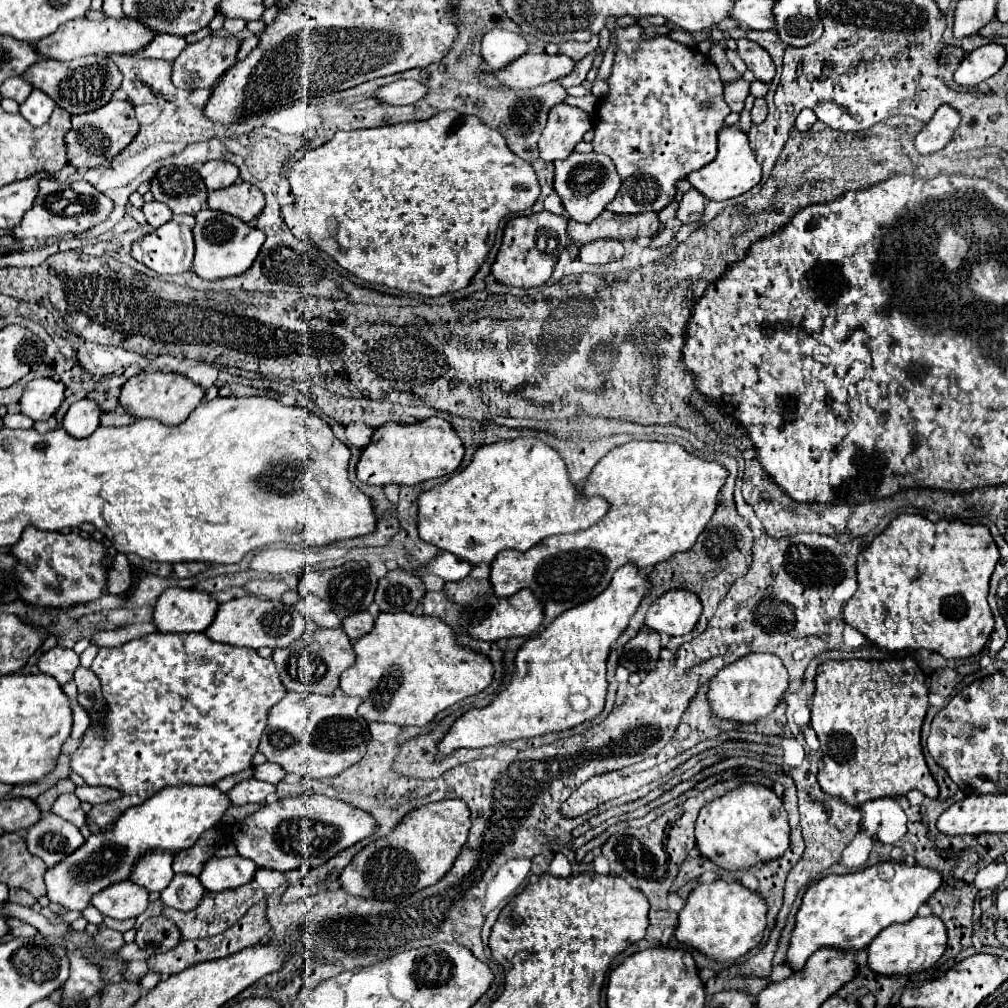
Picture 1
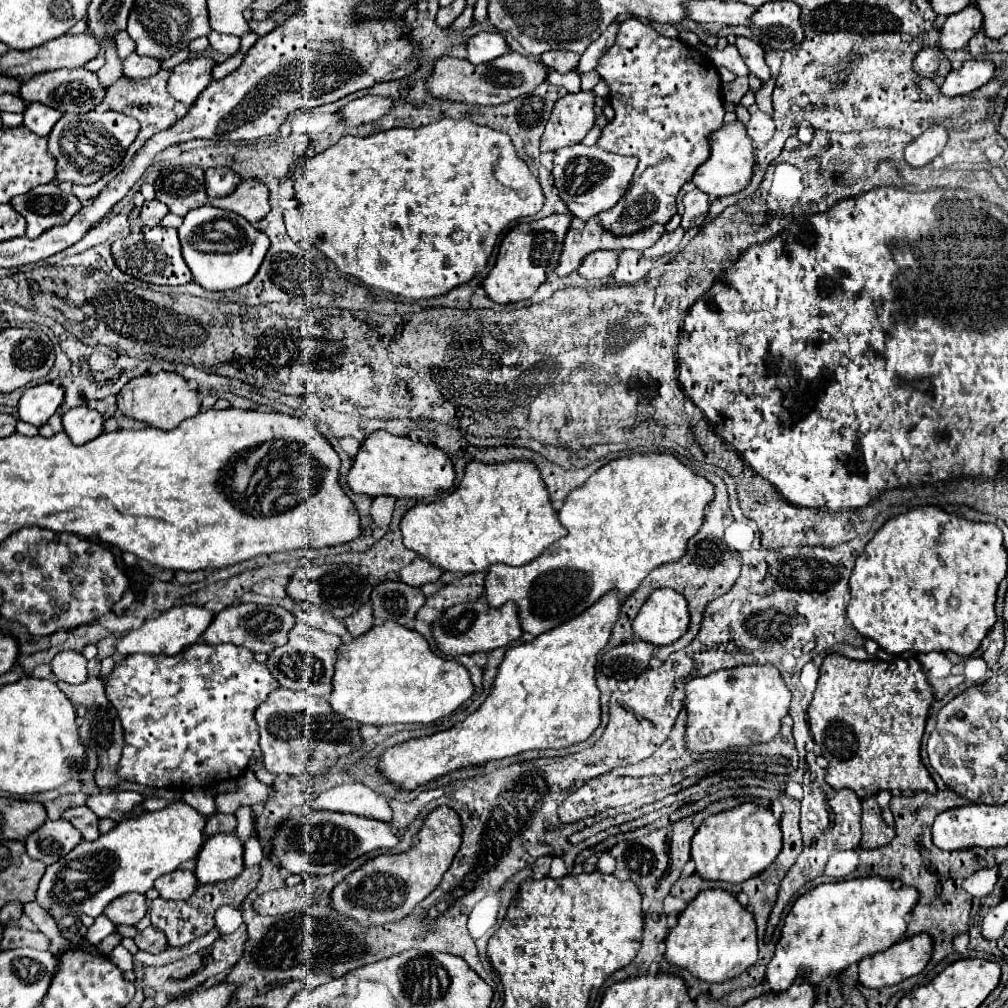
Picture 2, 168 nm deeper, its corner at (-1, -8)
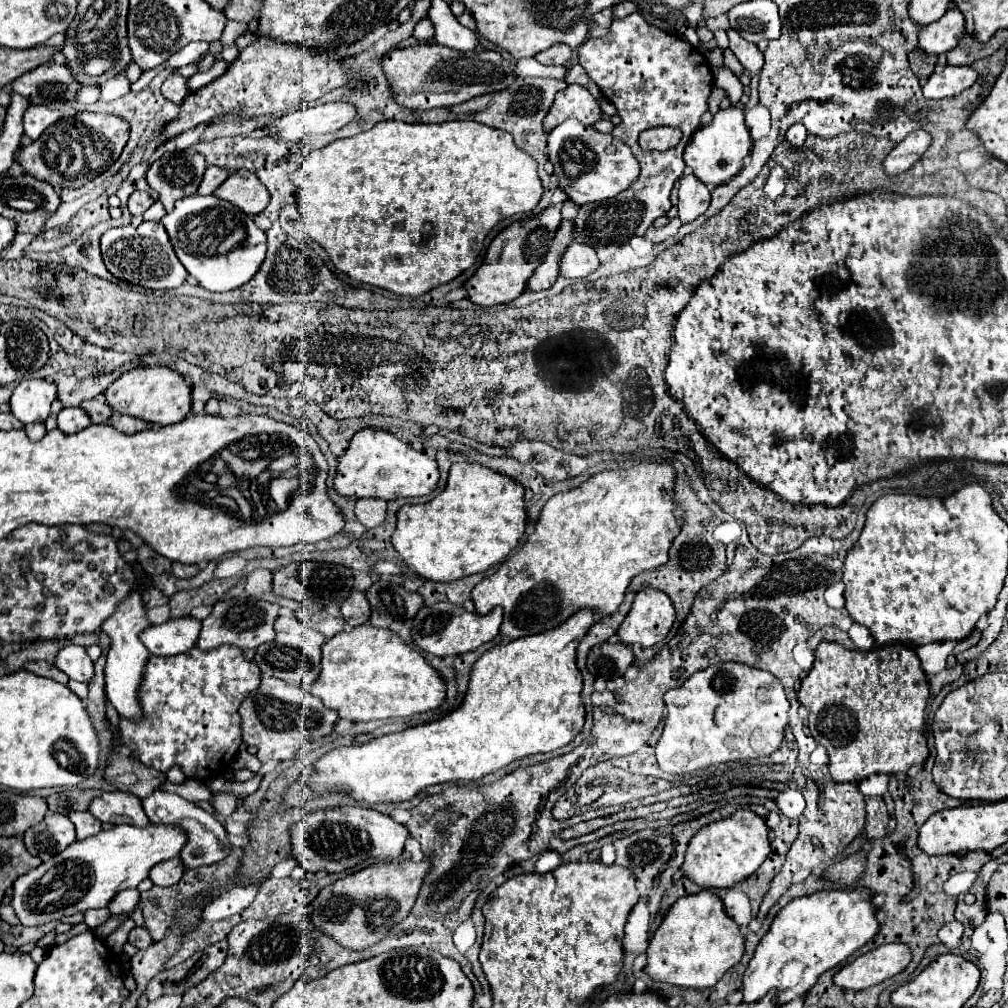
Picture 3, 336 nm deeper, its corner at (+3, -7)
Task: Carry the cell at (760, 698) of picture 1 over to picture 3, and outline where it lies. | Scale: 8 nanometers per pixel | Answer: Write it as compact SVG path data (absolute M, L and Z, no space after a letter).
M716 663L708 669L694 673L680 687L666 691L664 705L666 705L666 721L662 737L656 743L656 761L658 767L670 775L688 775L692 771L706 769L710 765L746 761L774 753L784 739L790 709L782 683L772 673L744 663Z

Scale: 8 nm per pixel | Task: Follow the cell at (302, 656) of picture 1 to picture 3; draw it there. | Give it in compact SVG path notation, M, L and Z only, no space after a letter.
M288 609L280 611L280 615L274 623L274 631L276 631L274 641L262 643L262 647L258 647L256 655L254 655L254 663L258 665L262 675L282 679L290 685L300 685L302 681L306 681L306 683L316 681L316 677L320 673L320 659L322 659L320 647L326 641L326 637L322 633L306 627L304 623L298 623L298 617Z

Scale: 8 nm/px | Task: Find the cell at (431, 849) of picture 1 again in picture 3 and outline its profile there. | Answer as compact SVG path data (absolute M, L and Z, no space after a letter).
M424 859L420 863L376 863L352 873L318 893L318 897L312 901L310 923L346 949L366 949L384 939L394 925L408 917L428 869L430 863Z

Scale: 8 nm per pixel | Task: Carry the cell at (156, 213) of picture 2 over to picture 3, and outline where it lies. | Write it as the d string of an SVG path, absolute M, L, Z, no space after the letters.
M134 191L128 197L128 209L132 215L142 215L152 203L154 203L154 199L146 191Z

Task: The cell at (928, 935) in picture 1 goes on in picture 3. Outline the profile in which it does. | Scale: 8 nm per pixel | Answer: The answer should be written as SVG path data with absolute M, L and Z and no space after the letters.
M892 943L892 945L880 945L852 963L844 965L836 975L834 975L834 985L844 989L844 991L862 991L866 987L878 985L900 971L906 969L910 963L910 949L902 943Z

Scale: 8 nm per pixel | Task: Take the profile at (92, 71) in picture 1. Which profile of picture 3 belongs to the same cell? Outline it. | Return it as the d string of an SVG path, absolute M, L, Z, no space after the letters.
M56 61L44 63L34 71L12 81L12 91L20 93L34 105L54 105L54 101L72 101L82 85L72 79L70 71Z

